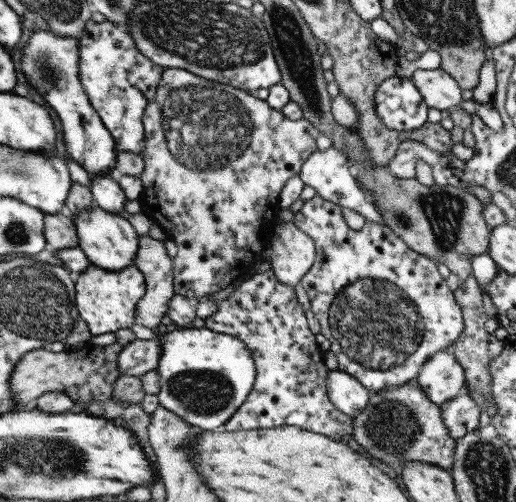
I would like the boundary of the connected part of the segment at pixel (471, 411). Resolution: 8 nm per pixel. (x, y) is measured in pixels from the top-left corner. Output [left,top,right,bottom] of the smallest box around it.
[439,389,479,439]

